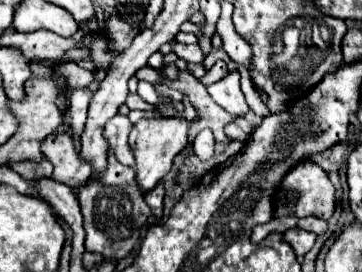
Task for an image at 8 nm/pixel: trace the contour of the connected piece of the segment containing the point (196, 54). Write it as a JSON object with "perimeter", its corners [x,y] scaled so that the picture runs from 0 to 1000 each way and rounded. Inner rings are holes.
{"perimeter":[[[486,162],[486,169],[475,169],[475,191],[481,191],[492,213],[514,221],[514,228],[536,228],[536,235],[558,235],[558,228],[564,228],[564,199],[558,199],[558,184],[552,184],[547,162],[530,162],[530,169]]]}

